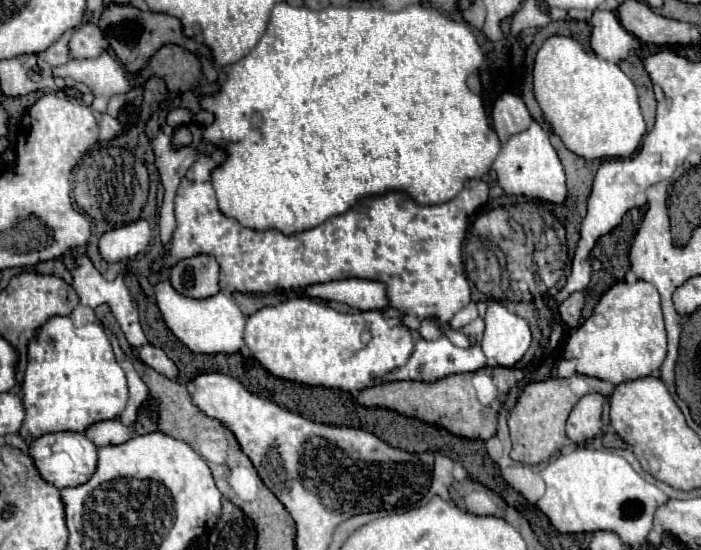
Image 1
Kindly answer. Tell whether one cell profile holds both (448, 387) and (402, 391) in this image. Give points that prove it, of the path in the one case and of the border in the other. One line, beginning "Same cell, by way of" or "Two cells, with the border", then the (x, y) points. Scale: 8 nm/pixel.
Same cell, by way of (425, 389)

